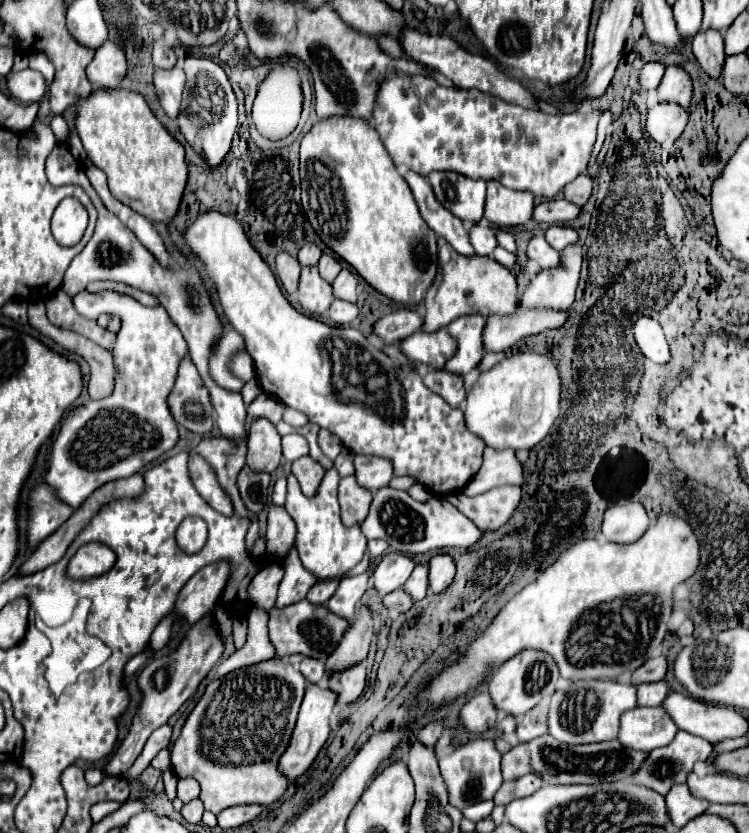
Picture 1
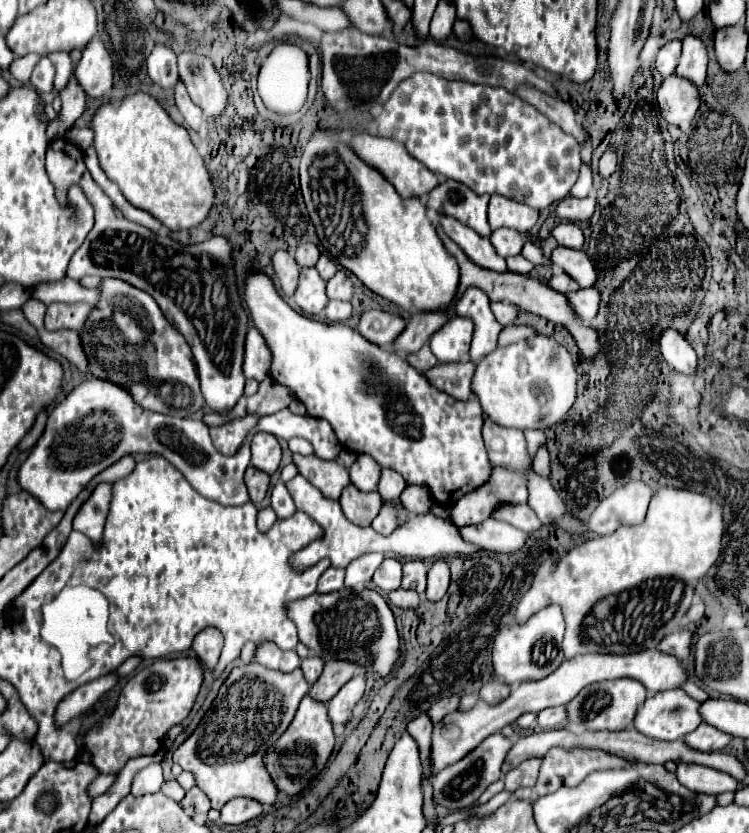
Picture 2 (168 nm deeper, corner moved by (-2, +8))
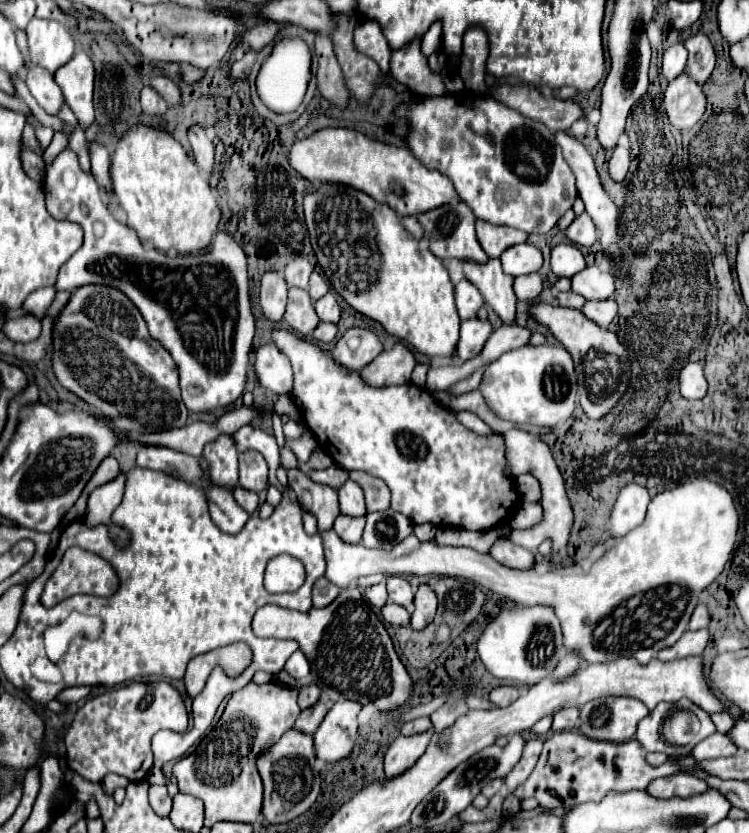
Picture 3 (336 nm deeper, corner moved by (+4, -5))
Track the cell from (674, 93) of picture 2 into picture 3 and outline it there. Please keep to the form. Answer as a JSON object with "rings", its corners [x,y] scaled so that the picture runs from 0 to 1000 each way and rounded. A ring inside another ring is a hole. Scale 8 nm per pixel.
{"rings":[[[909,88],[907,92],[901,92],[901,97],[891,102],[885,121],[901,124],[901,136],[893,138],[893,143],[904,155],[923,155],[925,150],[931,150],[944,126],[944,116],[936,102],[925,97],[917,88]]]}

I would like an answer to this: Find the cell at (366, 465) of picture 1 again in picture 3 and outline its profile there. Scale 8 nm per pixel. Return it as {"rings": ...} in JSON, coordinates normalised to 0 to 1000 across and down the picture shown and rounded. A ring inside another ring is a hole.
{"rings":[[[463,577],[458,585],[453,585],[450,589],[453,594],[453,611],[458,618],[466,621],[482,621],[487,618],[487,599],[485,599],[485,589],[474,577]]]}

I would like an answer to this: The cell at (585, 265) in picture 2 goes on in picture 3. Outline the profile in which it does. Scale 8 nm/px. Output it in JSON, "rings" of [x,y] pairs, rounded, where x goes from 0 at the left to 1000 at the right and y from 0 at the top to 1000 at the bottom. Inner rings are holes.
{"rings":[[[797,318],[781,321],[776,328],[762,333],[762,337],[765,337],[762,347],[778,354],[781,359],[805,361],[805,359],[816,359],[821,352],[821,335],[816,333],[816,328],[805,325]]]}

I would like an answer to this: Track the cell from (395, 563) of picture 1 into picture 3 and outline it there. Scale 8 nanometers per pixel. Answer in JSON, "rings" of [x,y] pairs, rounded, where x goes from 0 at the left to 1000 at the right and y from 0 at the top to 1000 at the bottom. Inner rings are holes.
{"rings":[[[514,700],[490,705],[490,707],[487,707],[487,714],[490,714],[493,724],[501,726],[501,729],[511,729],[511,726],[517,724],[517,707],[514,707]]]}

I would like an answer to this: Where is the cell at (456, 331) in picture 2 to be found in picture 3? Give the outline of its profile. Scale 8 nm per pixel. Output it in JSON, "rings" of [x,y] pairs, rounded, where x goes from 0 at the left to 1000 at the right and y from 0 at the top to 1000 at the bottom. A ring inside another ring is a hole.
{"rings":[[[621,383],[615,385],[615,407],[610,414],[613,436],[637,429],[645,421],[648,409],[653,407],[658,393],[653,383]]]}

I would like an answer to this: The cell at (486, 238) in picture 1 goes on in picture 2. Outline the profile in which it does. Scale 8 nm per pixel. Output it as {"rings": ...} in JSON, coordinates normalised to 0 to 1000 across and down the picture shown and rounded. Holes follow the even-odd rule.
{"rings":[[[664,274],[653,281],[653,288],[661,298],[661,303],[672,310],[677,307],[688,307],[696,303],[696,295],[698,295],[698,281],[690,279],[690,276],[682,276],[682,274]]]}

